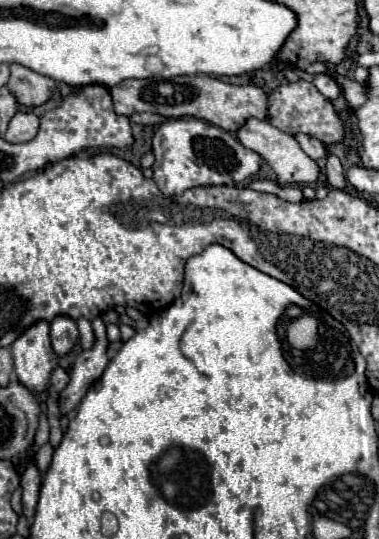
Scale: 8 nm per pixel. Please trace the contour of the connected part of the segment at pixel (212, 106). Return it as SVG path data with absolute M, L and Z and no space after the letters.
M176 76L172 82L164 78L148 80L124 80L110 88L114 98L114 108L122 116L132 116L136 112L158 112L166 118L194 116L220 126L226 132L238 132L248 118L268 120L268 94L258 86L234 86L212 76Z

